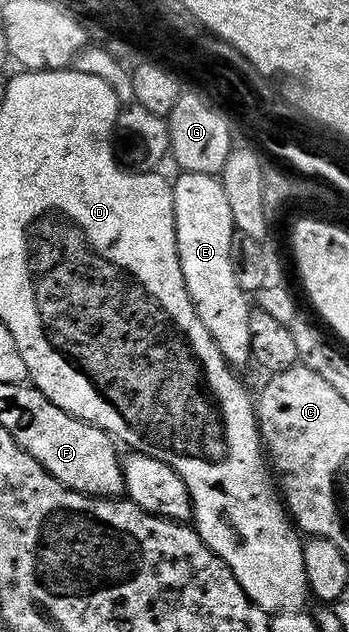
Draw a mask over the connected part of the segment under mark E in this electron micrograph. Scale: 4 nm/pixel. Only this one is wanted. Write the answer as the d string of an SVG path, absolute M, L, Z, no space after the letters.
M200 173L179 176L178 180L173 180L172 186L178 256L186 288L204 329L208 329L216 341L220 353L231 367L241 369L252 359L252 299L240 289L232 265L236 242L232 205L228 205L228 193L224 193L221 178Z

